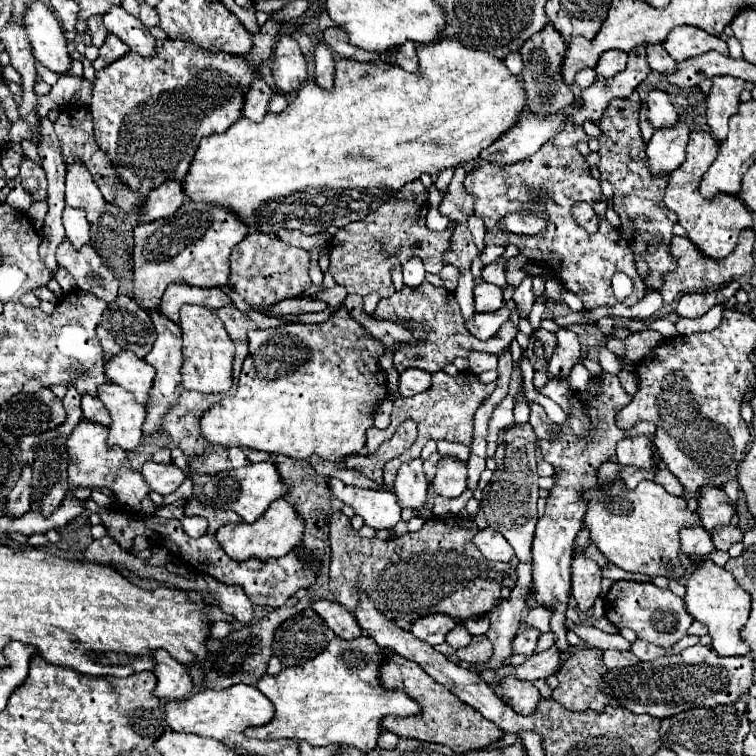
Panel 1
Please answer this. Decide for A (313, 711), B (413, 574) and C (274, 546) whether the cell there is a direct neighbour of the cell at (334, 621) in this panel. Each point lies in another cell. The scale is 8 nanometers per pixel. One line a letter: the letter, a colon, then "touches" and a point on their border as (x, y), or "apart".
A: touches (348, 639)
B: touches (343, 606)
C: apart

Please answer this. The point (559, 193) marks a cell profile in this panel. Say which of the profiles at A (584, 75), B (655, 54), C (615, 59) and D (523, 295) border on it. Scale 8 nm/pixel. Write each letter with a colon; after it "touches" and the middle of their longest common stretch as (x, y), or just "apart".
A: touches (591, 84)
B: touches (646, 59)
C: touches (615, 74)
D: touches (522, 281)

